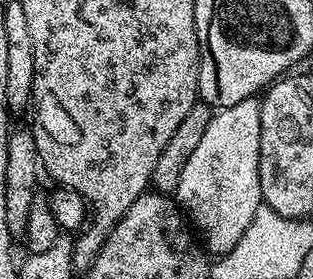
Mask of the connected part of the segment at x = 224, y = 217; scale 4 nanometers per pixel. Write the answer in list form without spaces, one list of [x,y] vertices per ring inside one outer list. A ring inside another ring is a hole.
[[[249,97],[232,107],[219,109],[211,116],[199,146],[184,165],[174,192],[177,204],[183,209],[202,247],[214,257],[227,254],[236,247],[263,204],[259,179],[260,105],[257,98]]]

